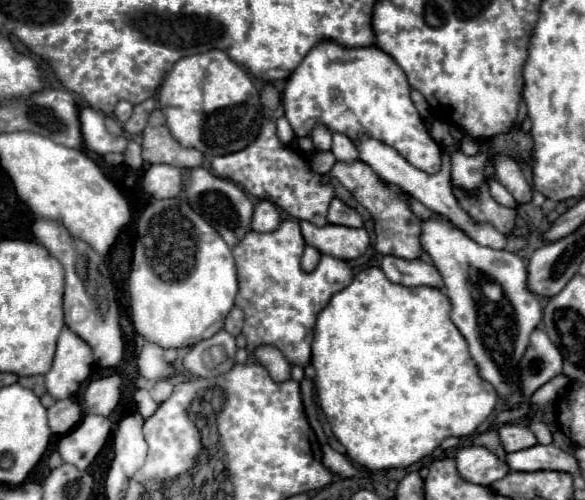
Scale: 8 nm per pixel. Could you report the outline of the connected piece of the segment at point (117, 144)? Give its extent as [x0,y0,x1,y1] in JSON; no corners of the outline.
[81,108,127,154]

